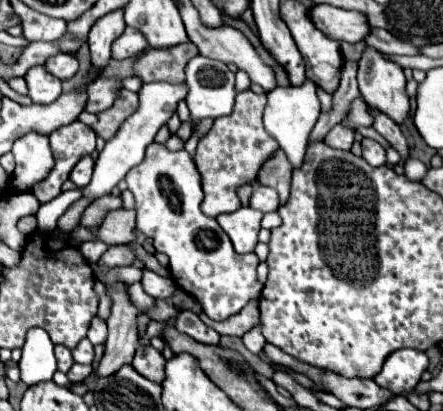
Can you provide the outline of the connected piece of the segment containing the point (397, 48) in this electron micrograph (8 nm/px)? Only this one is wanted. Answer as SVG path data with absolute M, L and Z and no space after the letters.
M371 28L365 42L367 42L367 46L377 48L383 54L405 54L405 56L417 56L419 54L417 46L403 42L403 40L391 36L387 30L381 30L381 28Z

